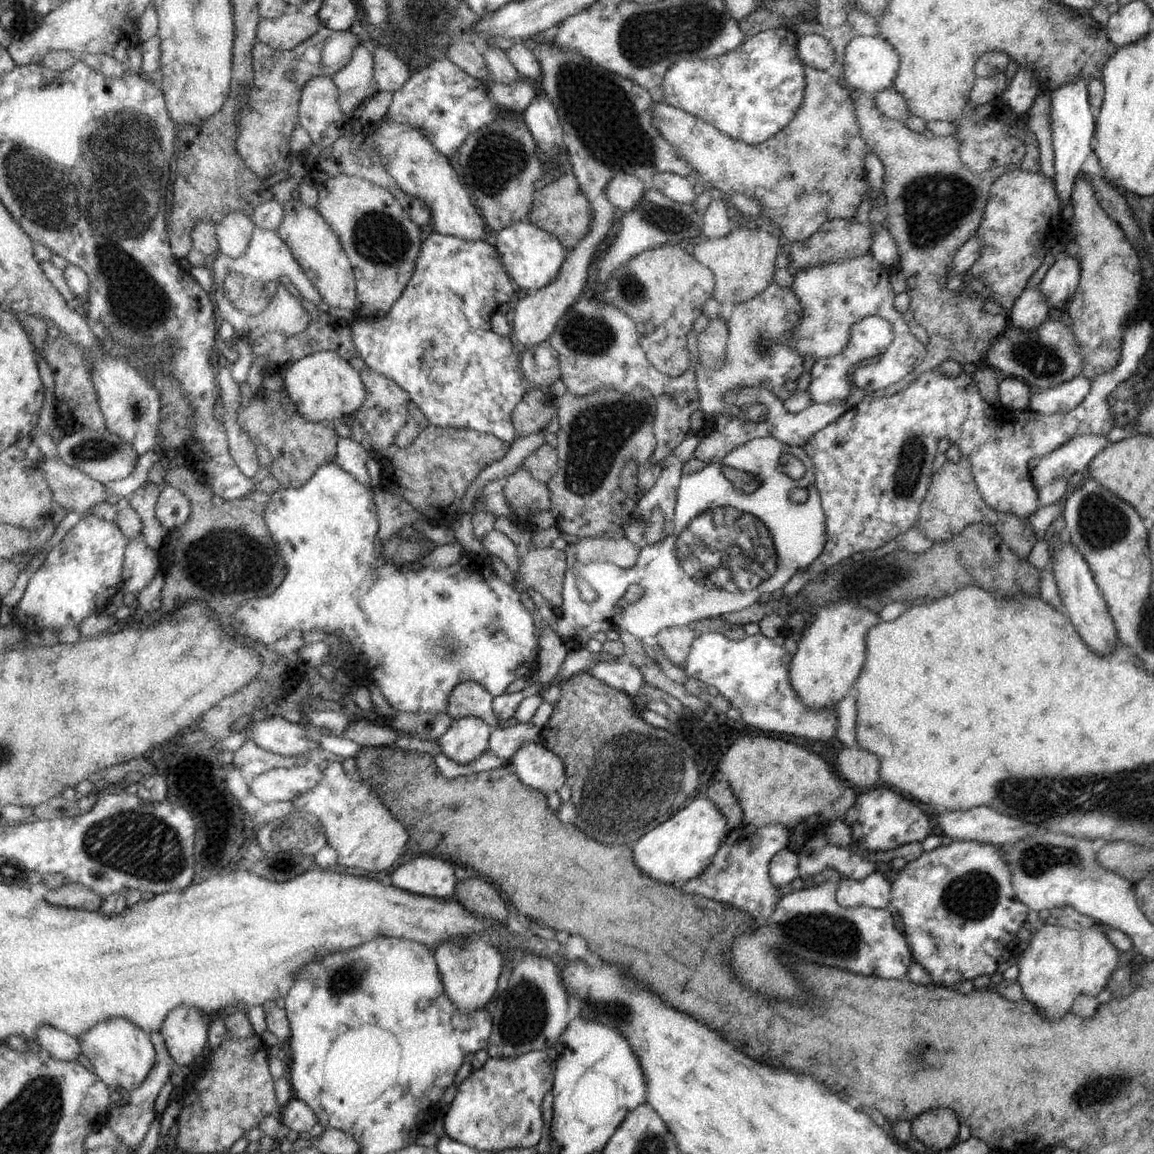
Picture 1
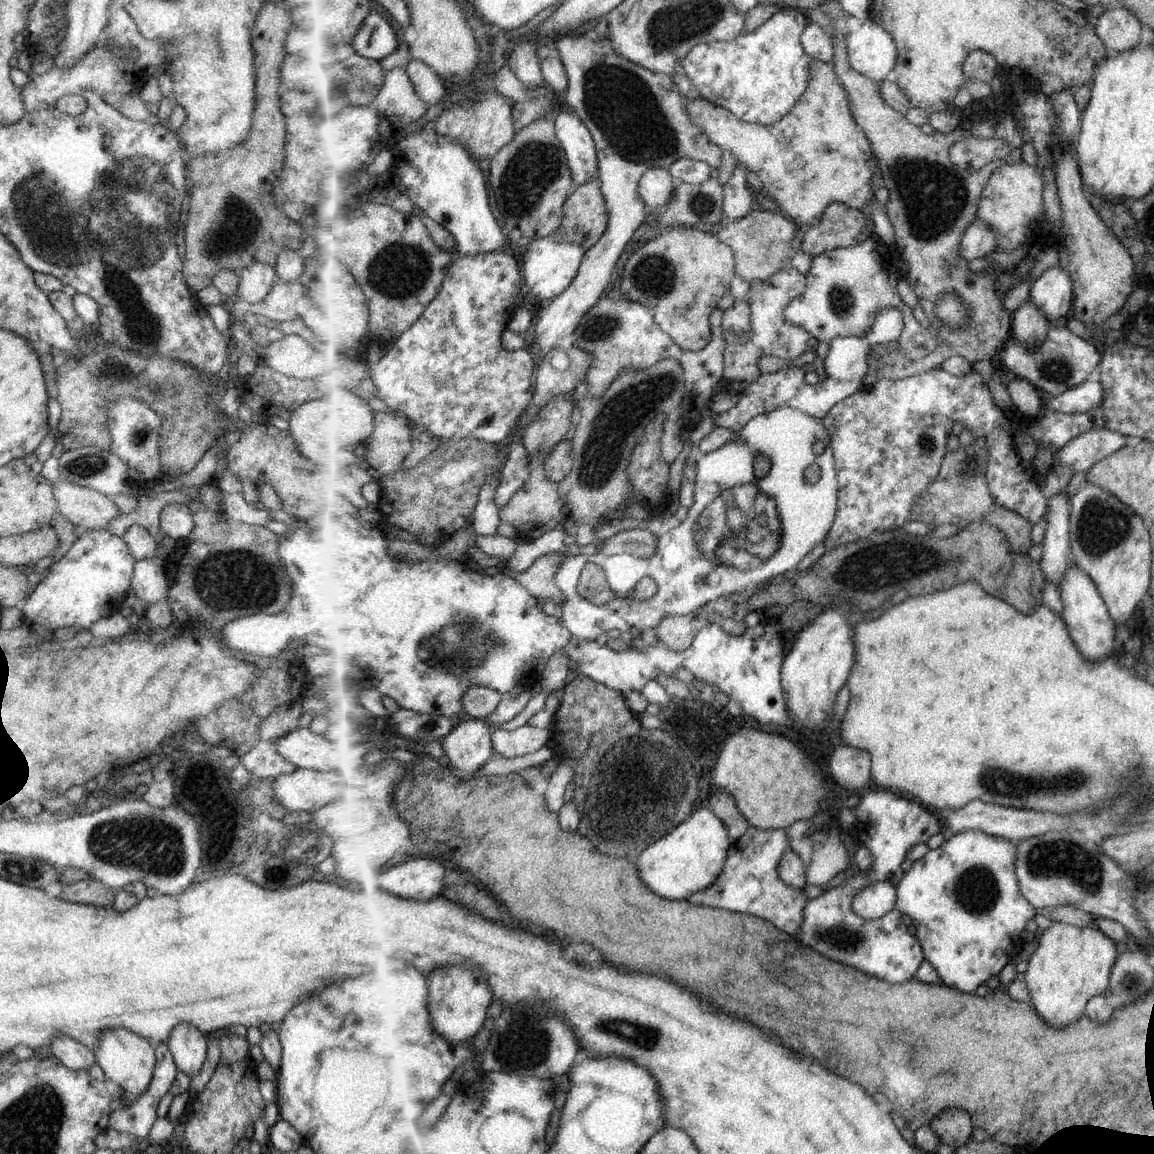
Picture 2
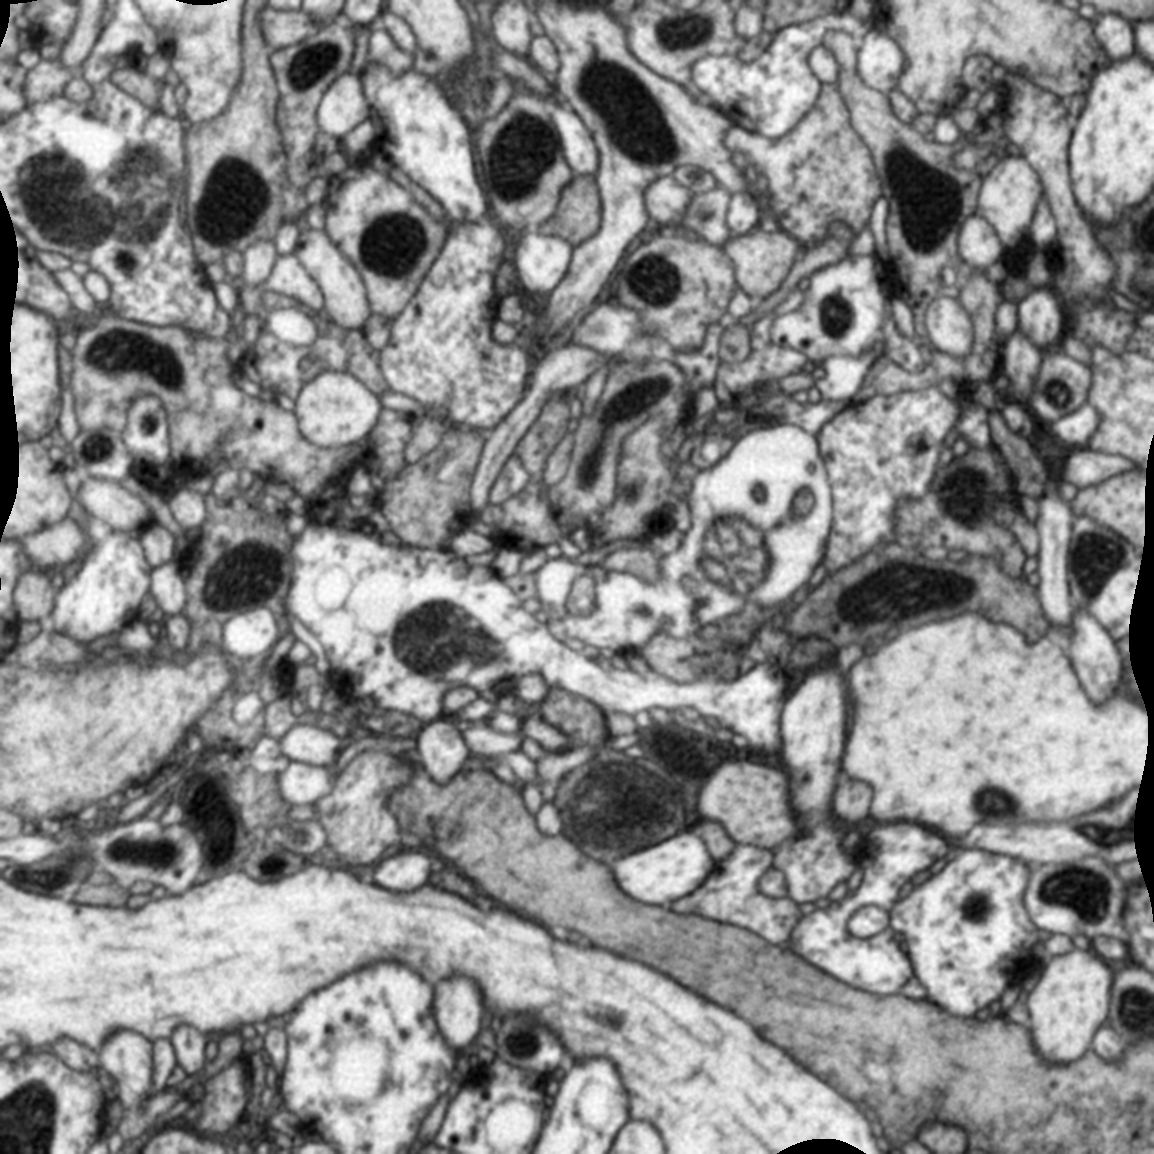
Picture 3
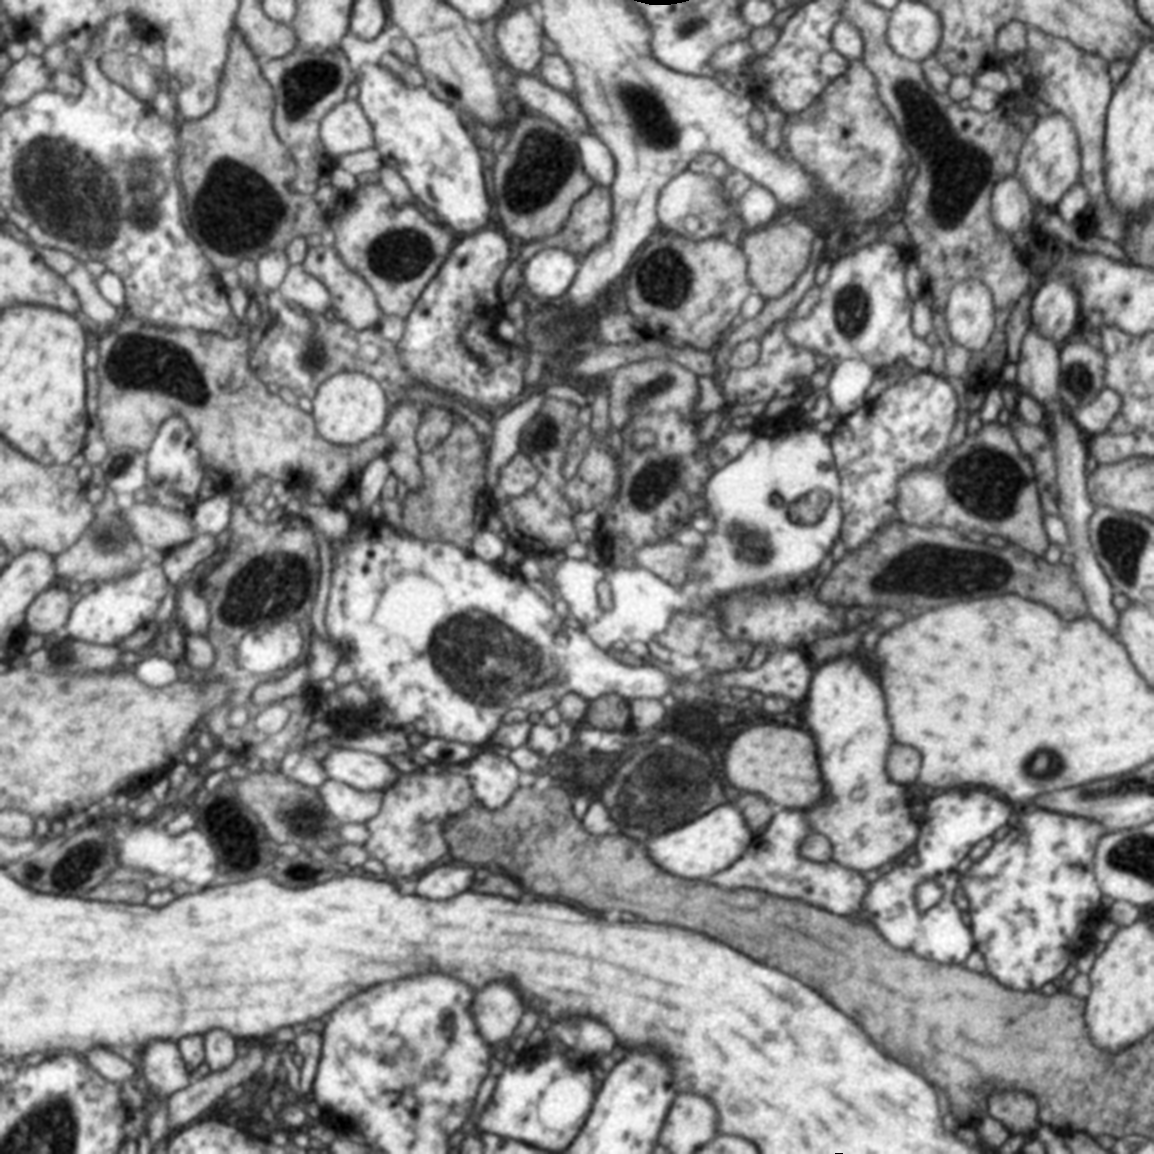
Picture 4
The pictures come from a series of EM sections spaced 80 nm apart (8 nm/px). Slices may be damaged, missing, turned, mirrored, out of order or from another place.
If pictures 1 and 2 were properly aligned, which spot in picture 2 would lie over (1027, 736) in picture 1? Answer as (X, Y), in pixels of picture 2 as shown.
(1015, 727)

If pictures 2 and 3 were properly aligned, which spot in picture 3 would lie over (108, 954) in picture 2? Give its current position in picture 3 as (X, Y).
(109, 954)

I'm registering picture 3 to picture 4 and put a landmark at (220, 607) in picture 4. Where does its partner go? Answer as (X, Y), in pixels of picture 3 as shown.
(201, 597)

